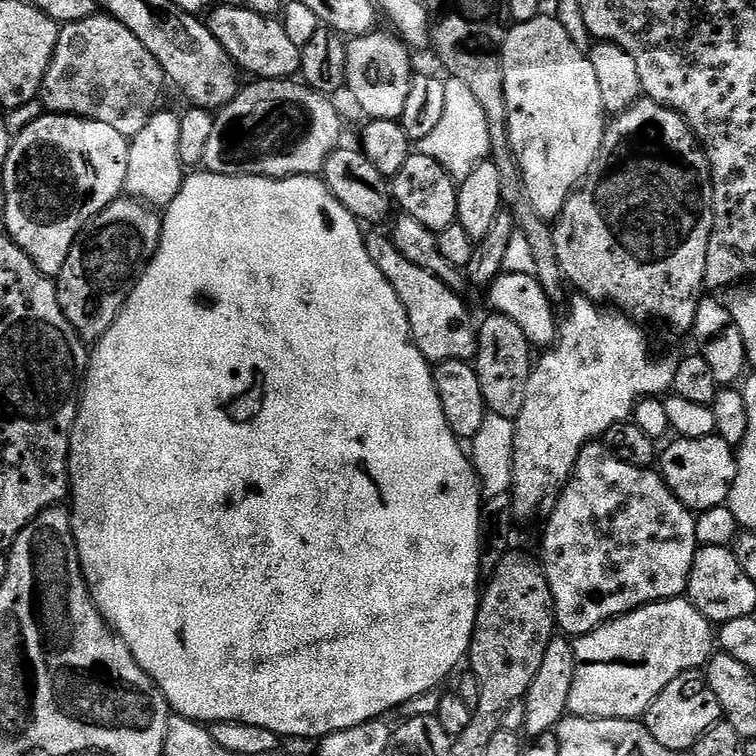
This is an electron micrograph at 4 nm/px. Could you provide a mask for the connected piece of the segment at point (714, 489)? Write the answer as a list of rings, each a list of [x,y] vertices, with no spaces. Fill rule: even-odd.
[[[707,436],[693,440],[673,439],[668,449],[658,456],[658,471],[668,483],[668,489],[682,501],[687,508],[697,513],[708,508],[727,505],[728,495],[736,477],[736,452],[733,445],[726,443],[721,436]]]

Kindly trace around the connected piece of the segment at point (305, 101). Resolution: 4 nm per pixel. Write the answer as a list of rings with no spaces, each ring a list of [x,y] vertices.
[[[296,78],[286,80],[262,80],[257,79],[255,82],[248,84],[239,89],[236,97],[233,98],[226,107],[219,109],[215,113],[210,130],[210,138],[206,138],[204,147],[204,159],[202,161],[203,171],[222,174],[223,176],[271,176],[273,178],[283,178],[285,176],[316,176],[323,173],[326,158],[341,143],[340,140],[340,116],[336,113],[336,108],[331,104],[329,97],[323,92],[315,92],[307,84]]]

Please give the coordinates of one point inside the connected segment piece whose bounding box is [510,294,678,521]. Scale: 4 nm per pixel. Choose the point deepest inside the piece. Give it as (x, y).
(599, 369)

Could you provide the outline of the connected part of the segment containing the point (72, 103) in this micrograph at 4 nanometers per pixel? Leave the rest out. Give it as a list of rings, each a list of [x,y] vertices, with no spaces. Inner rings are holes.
[[[97,14],[61,27],[39,99],[44,100],[49,113],[106,122],[118,134],[131,138],[157,111],[164,84],[166,77],[154,54],[122,22],[107,14]]]

